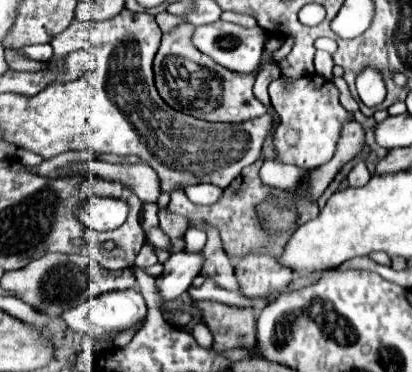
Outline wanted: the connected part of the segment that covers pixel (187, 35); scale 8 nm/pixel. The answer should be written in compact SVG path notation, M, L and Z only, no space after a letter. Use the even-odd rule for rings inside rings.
M183 24L175 32L165 34L161 40L153 70L155 84L163 100L179 112L187 112L195 118L203 118L209 122L239 123L255 116L263 116L267 110L253 94L253 82L257 72L239 74L219 66L207 54L199 52L193 46L193 30L193 24Z

